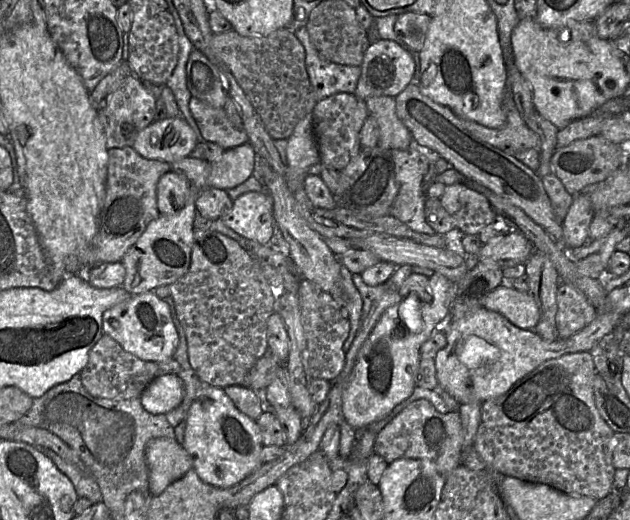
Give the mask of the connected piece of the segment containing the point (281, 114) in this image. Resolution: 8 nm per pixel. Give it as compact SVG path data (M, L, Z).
M285 27L267 36L247 37L231 29L225 33L216 33L212 37L212 49L221 62L231 71L273 140L287 140L296 125L306 115L313 113L318 102L306 69L304 47L293 33L290 28Z

